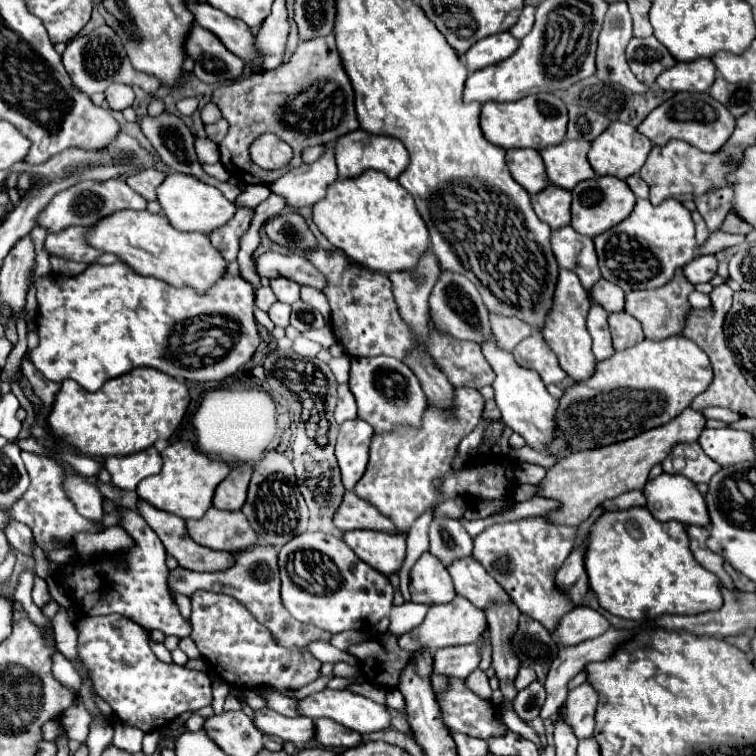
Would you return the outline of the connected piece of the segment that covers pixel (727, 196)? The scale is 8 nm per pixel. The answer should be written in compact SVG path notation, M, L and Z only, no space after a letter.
M729 187L711 191L711 193L695 199L697 211L699 211L701 217L705 219L707 229L709 229L711 233L721 231L723 221L725 221L727 213L731 211L731 199L733 199L733 189L729 189Z

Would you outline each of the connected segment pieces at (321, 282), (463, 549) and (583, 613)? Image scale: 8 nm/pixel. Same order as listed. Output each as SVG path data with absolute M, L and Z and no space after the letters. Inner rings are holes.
M265 253L257 259L257 271L263 277L287 277L299 285L309 285L317 291L327 287L327 279L301 255L281 255L281 253Z
M451 519L433 521L429 527L429 539L431 539L429 551L443 565L451 565L451 561L469 557L473 551L473 539L459 521Z
M575 607L571 613L567 613L553 633L553 639L559 645L575 645L593 637L603 635L609 629L609 621L591 607ZM573 635L573 637L569 637Z

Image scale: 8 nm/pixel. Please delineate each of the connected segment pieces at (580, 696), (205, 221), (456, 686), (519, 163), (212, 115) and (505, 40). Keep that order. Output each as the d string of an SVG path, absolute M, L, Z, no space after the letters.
M583 683L577 689L569 691L565 701L565 715L577 739L585 739L593 735L597 701L599 701L599 693L595 693L595 687L591 683Z
M169 175L157 189L157 201L163 207L169 223L179 231L211 233L211 229L223 227L235 215L235 203L229 201L217 187L207 185L191 175Z
M447 677L447 693L443 693L443 697L437 697L437 701L441 707L443 723L451 731L459 731L477 739L489 739L499 737L499 733L507 733L503 711L497 711L497 707L489 699L481 699L477 693L473 693L461 677Z
M509 149L507 167L513 179L531 195L549 185L543 159L535 149Z
M207 103L201 111L201 119L203 119L203 123L215 123L221 119L221 111L213 103Z
M509 31L505 33L497 33L497 35L489 35L481 41L477 41L465 55L465 65L469 67L469 71L477 71L483 69L487 65L499 63L507 57L511 57L519 47L519 41L515 37L511 37Z

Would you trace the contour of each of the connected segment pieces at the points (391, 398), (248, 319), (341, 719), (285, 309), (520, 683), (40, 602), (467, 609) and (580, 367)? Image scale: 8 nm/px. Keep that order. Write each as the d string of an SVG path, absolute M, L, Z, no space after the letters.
M359 357L351 359L349 389L357 399L359 417L373 425L377 433L389 431L395 425L419 425L421 415L427 407L427 397L407 365L395 357Z
M93 263L89 265L83 273L67 277L67 275L57 275L57 273L49 273L49 275L41 275L35 279L35 287L37 287L37 303L39 303L39 315L37 315L37 333L39 333L39 345L35 349L29 351L29 359L33 361L33 365L51 381L61 383L63 379L75 379L83 389L87 391L97 391L107 379L125 375L137 367L153 367L157 371L163 371L175 379L185 379L185 381L223 381L225 377L233 375L241 365L245 365L257 345L259 345L259 333L257 333L257 325L253 319L253 307L255 307L255 289L251 283L247 283L243 277L233 277L233 275L225 275L219 283L215 283L207 295L197 295L193 289L185 287L185 289L175 289L171 285L167 285L161 279L155 277L143 277L139 273L135 273L129 265L125 263L113 263L113 265L99 265Z
M323 689L319 693L311 693L309 697L301 699L299 701L299 707L297 711L305 717L311 717L311 719L319 719L319 717L329 717L349 729L355 729L359 733L373 733L373 731L385 731L391 727L391 715L389 715L389 709L387 705L379 705L363 695L355 695L353 691L333 691L333 689Z
M275 303L269 311L269 317L275 325L279 327L289 327L289 317L291 317L291 305L285 305L285 303Z
M521 667L521 669L519 669L519 675L517 675L517 679L515 679L515 687L521 691L521 689L525 689L529 683L533 683L533 681L535 681L535 671L529 669L529 667Z
M37 577L37 579L35 579L35 585L33 585L33 601L35 601L35 605L41 607L41 609L51 601L47 587L43 587L43 579L41 579L41 577Z
M455 597L451 603L445 605L433 605L425 617L425 621L415 627L413 631L405 633L399 637L399 647L401 649L421 649L421 647L429 647L429 649L439 649L439 647L449 647L449 645L463 645L463 643L477 643L479 637L483 637L483 633L487 633L489 623L487 623L487 615L471 605L471 601L463 599L463 597Z
M561 269L559 271L559 283L555 289L555 303L551 309L551 315L547 315L547 323L543 327L543 337L549 343L549 347L555 351L555 355L559 357L559 365L561 369L573 379L573 383L585 381L587 377L591 377L595 373L595 355L591 349L591 335L587 333L585 327L585 317L589 313L589 299L587 293L579 281L579 277L575 277L575 273Z

